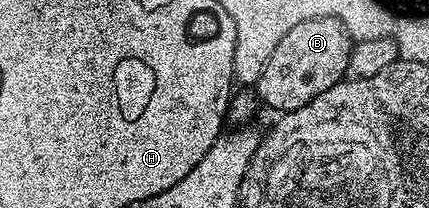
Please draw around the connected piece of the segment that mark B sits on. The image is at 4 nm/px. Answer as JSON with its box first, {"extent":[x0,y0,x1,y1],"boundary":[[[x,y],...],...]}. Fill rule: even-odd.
{"extent":[255,17,353,113],"boundary":[[[335,17],[299,21],[295,29],[287,29],[271,57],[267,57],[267,65],[263,65],[255,84],[256,98],[260,102],[262,99],[274,113],[294,111],[307,105],[319,97],[319,93],[327,93],[327,89],[346,78],[353,44],[344,25]]]}

